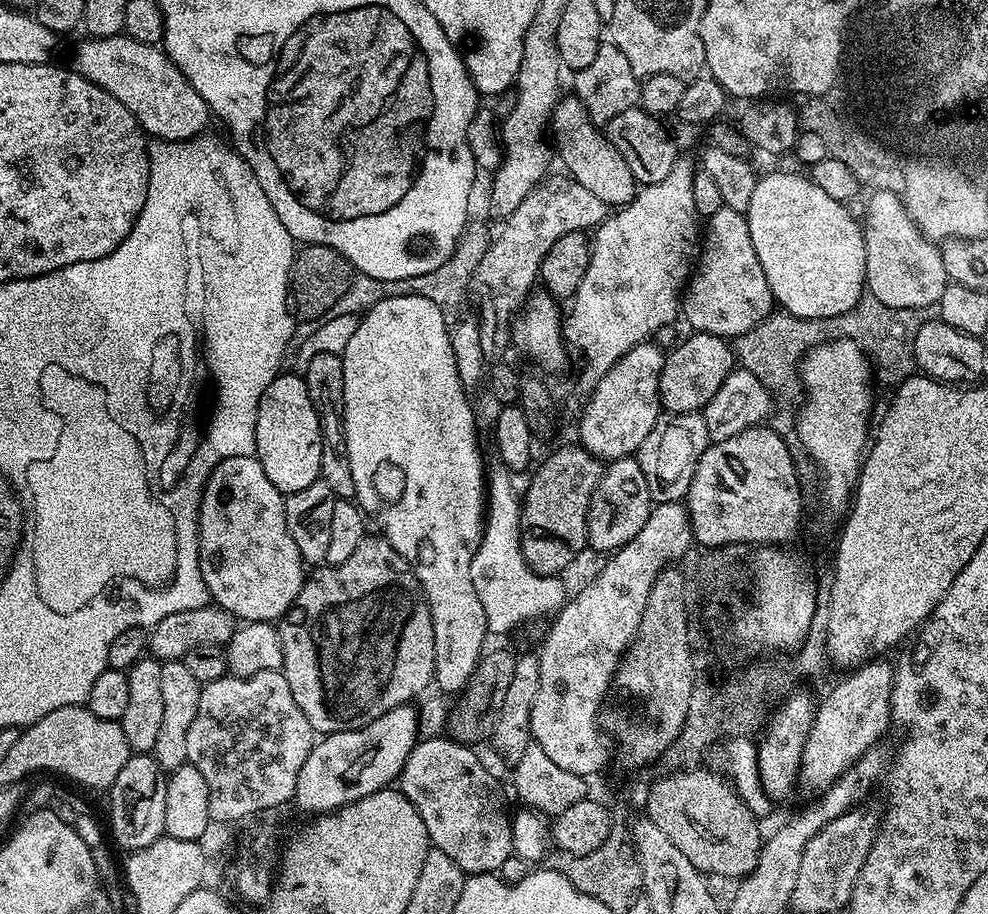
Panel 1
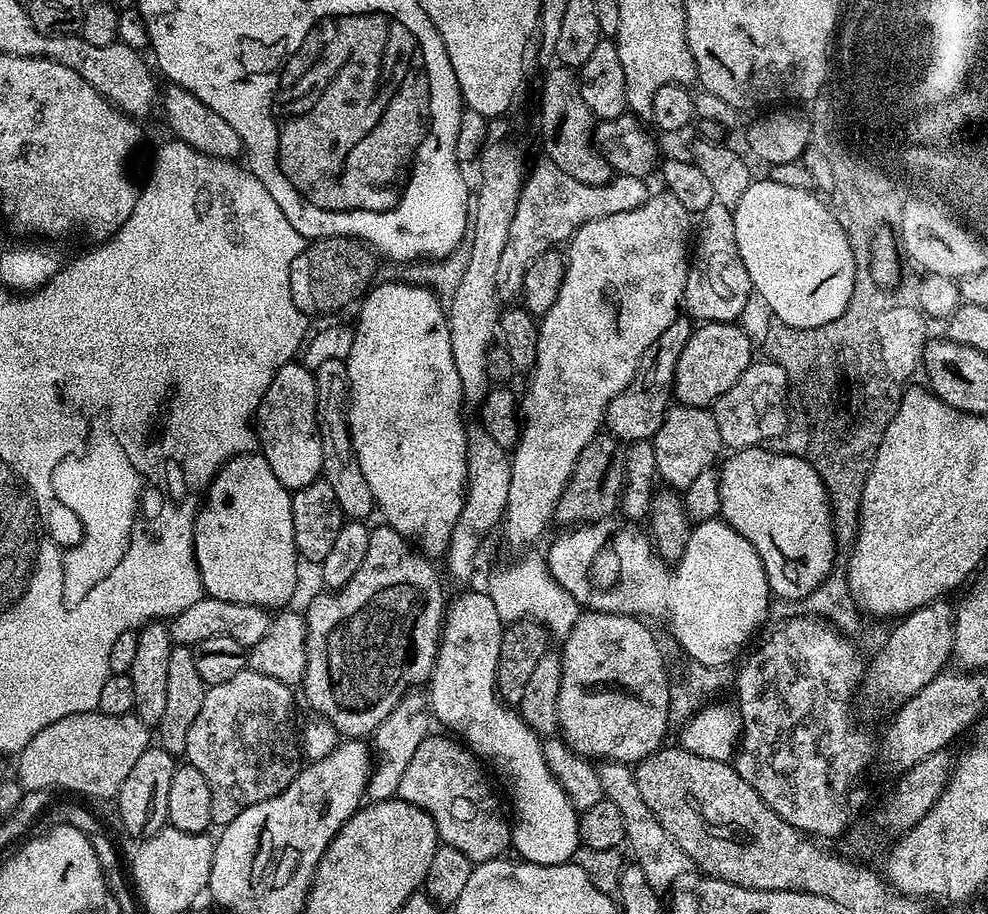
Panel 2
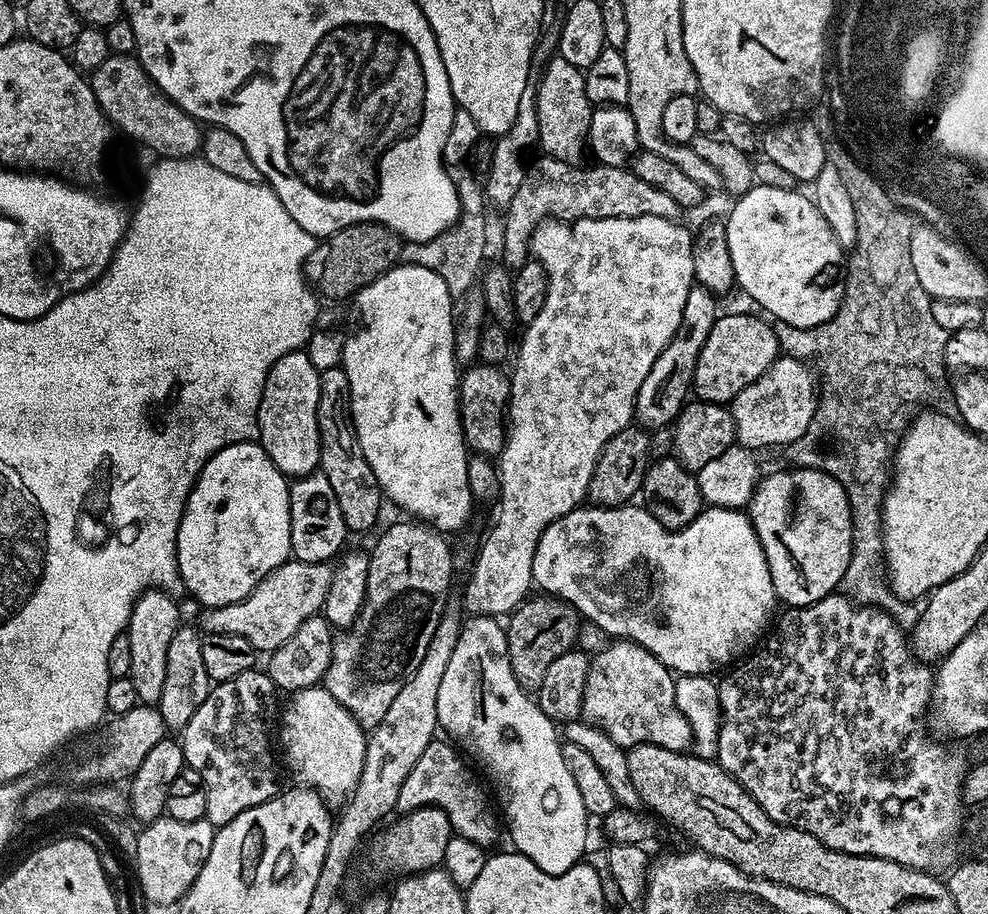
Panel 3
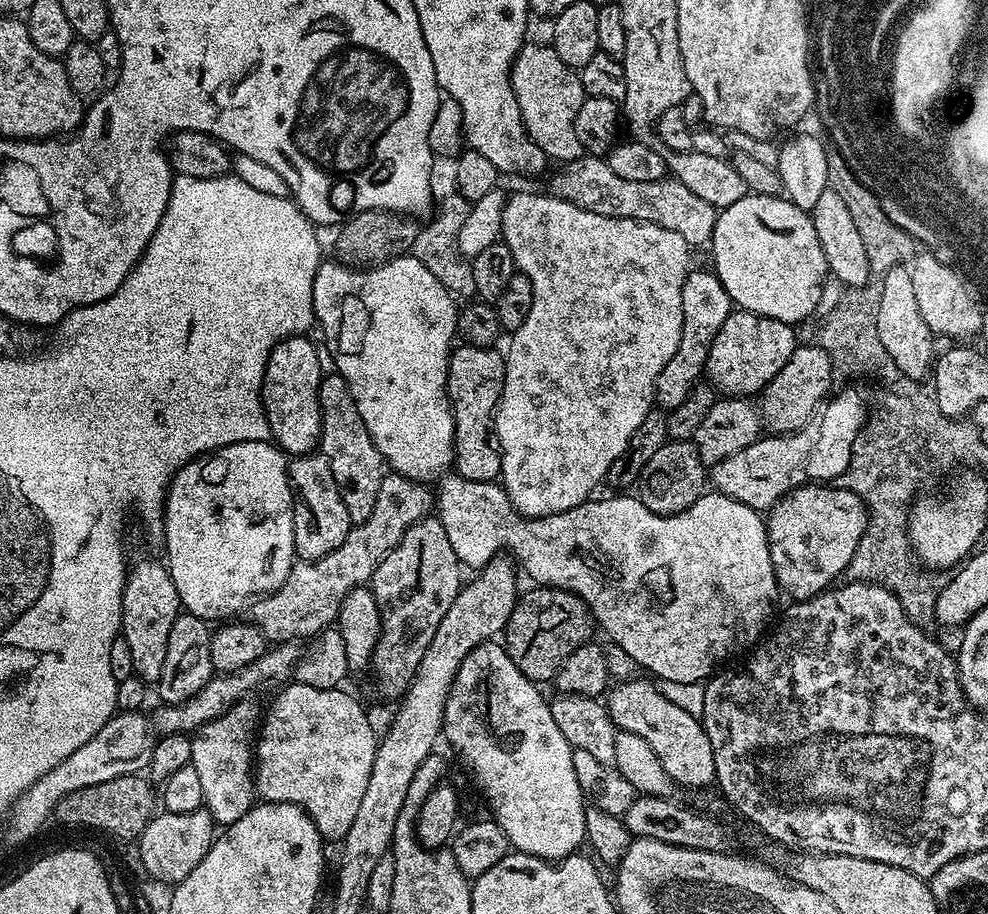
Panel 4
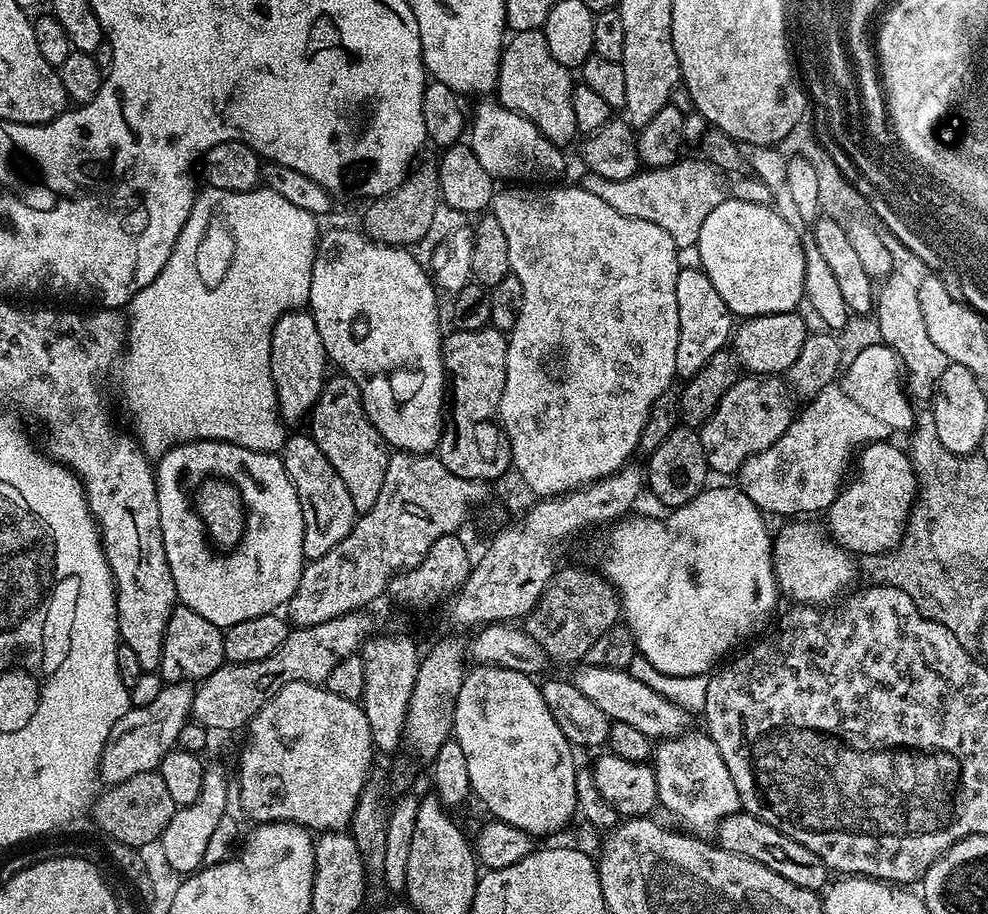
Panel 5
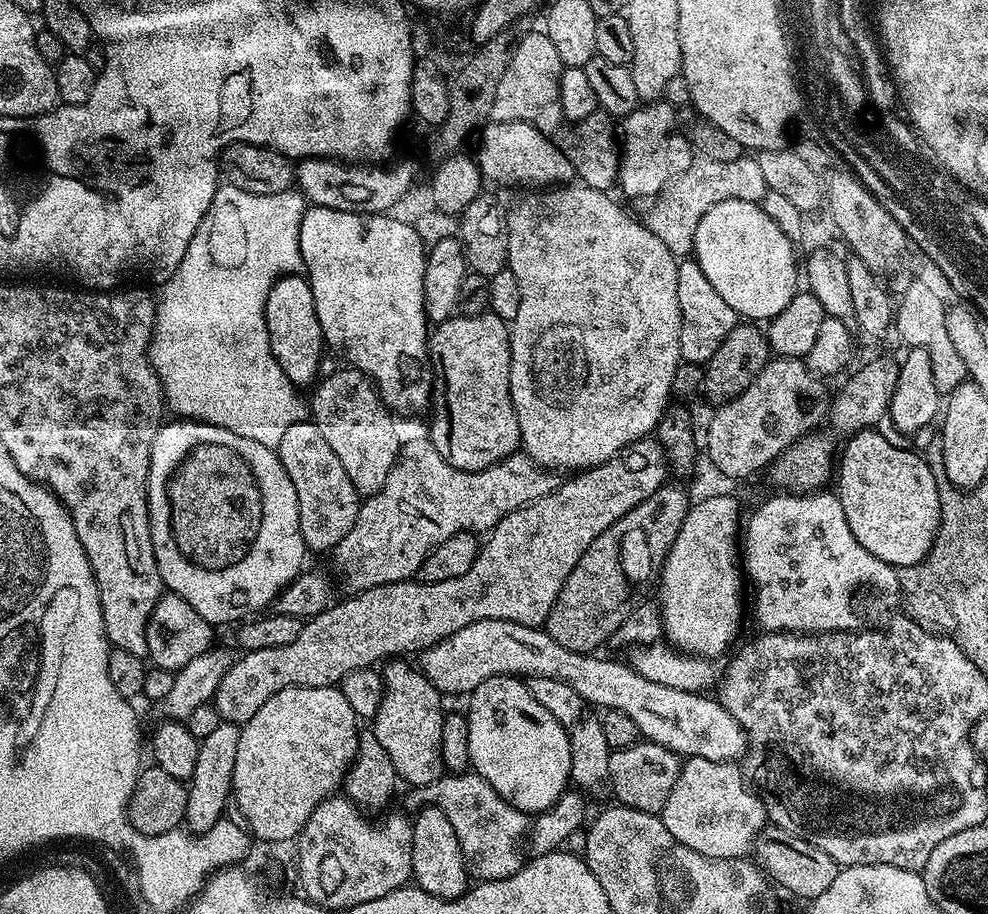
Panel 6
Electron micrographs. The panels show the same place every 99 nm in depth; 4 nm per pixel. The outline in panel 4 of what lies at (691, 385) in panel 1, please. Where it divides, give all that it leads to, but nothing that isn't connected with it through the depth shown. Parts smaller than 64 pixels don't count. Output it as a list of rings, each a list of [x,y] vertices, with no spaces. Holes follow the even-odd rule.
[[[733,310],[726,322],[722,322],[722,330],[718,330],[718,338],[714,338],[710,346],[704,367],[707,383],[728,398],[755,397],[764,391],[774,374],[778,374],[778,370],[790,362],[798,347],[796,331],[793,325],[778,318]]]

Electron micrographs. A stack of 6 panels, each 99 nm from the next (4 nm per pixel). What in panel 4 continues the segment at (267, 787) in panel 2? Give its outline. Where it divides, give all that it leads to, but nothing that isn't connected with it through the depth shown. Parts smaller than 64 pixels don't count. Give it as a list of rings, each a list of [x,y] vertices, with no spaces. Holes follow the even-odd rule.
[[[255,699],[239,700],[218,718],[206,722],[191,733],[192,758],[190,763],[198,770],[202,782],[204,807],[217,825],[227,826],[238,822],[242,814],[257,803],[254,779],[254,745],[262,723],[261,709],[256,709]]]

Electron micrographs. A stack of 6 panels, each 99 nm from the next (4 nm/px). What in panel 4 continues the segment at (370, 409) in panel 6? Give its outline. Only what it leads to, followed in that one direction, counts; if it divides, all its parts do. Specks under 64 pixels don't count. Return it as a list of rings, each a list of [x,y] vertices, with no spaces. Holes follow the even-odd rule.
[[[339,374],[321,375],[320,378],[320,442],[318,451],[330,462],[330,474],[338,482],[342,502],[346,505],[346,514],[353,525],[364,524],[370,514],[374,514],[374,502],[378,502],[378,490],[386,475],[384,459],[374,446],[358,406],[346,386],[346,378]]]

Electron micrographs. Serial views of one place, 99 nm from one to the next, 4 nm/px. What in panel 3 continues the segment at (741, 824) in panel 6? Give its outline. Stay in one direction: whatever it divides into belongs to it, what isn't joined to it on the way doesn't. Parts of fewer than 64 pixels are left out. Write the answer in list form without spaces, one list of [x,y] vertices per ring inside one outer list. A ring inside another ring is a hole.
[[[613,639],[606,646],[606,650],[589,659],[583,719],[603,730],[607,736],[614,738],[614,742],[618,742],[618,746],[626,750],[636,744],[653,744],[666,750],[687,753],[693,747],[691,726],[675,705],[675,684],[673,673],[666,666],[662,666],[662,662],[658,662],[658,658],[650,654],[650,650],[638,646],[633,640]]]

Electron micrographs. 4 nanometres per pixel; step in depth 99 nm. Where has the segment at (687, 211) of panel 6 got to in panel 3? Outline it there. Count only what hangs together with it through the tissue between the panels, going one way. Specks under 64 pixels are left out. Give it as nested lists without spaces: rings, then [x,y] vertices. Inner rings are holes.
[[[541,155],[536,165],[527,169],[514,202],[506,210],[504,220],[504,257],[503,263],[515,270],[529,259],[532,235],[539,224],[551,218],[561,222],[574,220],[601,220],[602,218],[638,218],[653,216],[676,220],[681,208],[674,198],[669,198],[662,190],[642,182],[627,167],[611,168],[599,162],[593,168],[577,164],[567,164],[555,160],[553,156]]]

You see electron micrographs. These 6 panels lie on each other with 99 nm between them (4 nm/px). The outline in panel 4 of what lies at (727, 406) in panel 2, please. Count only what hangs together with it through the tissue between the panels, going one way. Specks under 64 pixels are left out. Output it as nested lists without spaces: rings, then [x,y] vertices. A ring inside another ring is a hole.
[[[815,342],[801,343],[794,350],[790,362],[786,362],[786,366],[782,366],[782,370],[778,370],[764,391],[759,393],[758,411],[763,427],[772,434],[794,432],[803,427],[824,404],[832,375],[834,369],[830,354]]]

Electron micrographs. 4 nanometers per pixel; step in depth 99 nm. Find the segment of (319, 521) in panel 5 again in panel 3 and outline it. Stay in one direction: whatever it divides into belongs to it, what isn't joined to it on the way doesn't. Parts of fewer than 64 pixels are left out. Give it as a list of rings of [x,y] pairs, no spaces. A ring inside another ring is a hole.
[[[317,470],[309,476],[295,477],[291,481],[288,493],[290,494],[292,556],[302,562],[315,564],[331,561],[333,559],[331,556],[335,557],[345,547],[344,539],[349,539],[350,533],[342,518],[342,509],[338,507],[338,497],[335,496],[330,481],[326,479],[326,474]]]

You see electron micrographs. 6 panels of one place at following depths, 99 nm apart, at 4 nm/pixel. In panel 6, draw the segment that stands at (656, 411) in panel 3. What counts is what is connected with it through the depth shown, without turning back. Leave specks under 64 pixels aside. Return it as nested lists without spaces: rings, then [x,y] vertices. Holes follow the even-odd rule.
[[[684,258],[677,263],[678,270],[678,310],[680,311],[680,359],[685,364],[705,365],[708,359],[726,342],[726,334],[734,330],[738,322],[736,311],[730,302],[722,299],[722,294],[710,286],[710,278],[702,274],[699,264],[695,259]]]

